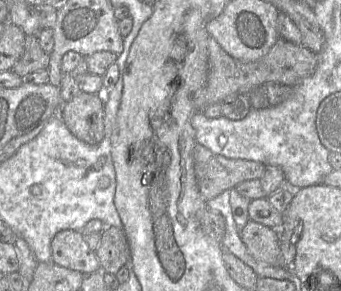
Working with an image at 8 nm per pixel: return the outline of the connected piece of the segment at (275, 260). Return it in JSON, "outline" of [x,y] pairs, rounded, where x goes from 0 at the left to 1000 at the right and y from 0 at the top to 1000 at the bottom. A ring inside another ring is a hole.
{"outline":[[[730,753],[707,794],[707,825],[748,893],[818,911],[821,838],[812,790]]]}

